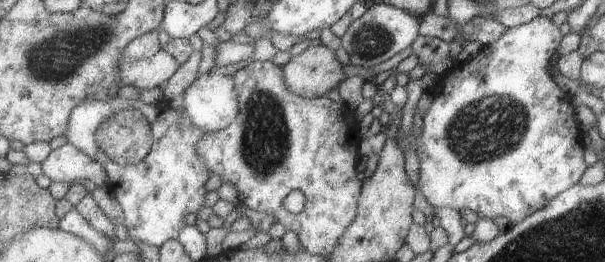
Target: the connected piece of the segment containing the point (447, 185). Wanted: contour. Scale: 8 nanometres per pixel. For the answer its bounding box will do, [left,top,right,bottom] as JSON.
[397,16,586,225]

